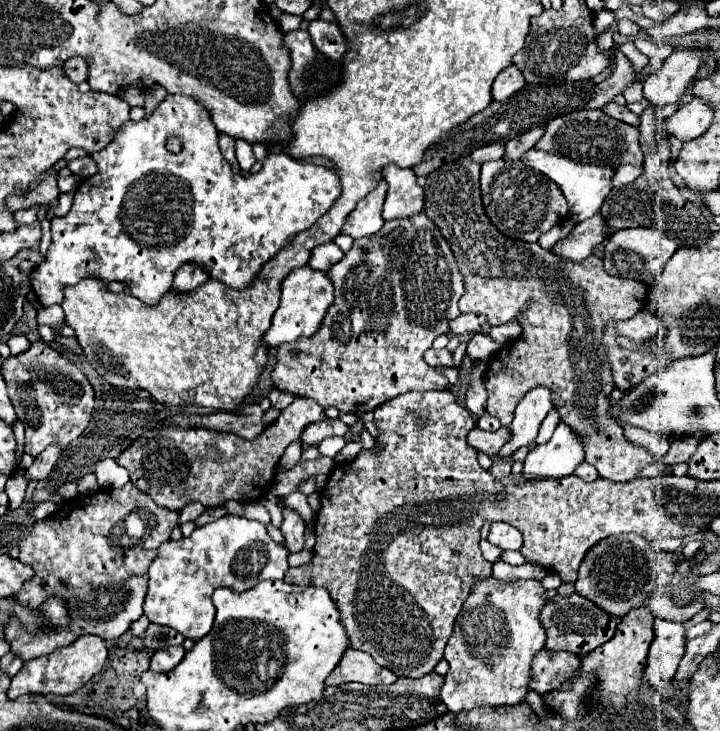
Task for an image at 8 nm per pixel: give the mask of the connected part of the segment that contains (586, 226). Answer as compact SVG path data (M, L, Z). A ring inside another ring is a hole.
M594 214L592 218L576 224L572 234L566 240L562 240L558 246L554 246L552 252L568 260L584 260L606 238L610 238L608 224L602 214Z

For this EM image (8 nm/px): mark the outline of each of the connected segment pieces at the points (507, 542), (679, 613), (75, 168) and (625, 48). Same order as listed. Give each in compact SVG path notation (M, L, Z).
M494 522L488 534L488 542L502 548L502 550L520 550L522 546L522 534L502 522Z
M650 596L648 608L653 616L658 616L667 620L676 620L676 622L686 622L690 620L696 612L704 608L704 600L696 596L696 604L688 604L686 608L680 608L674 600L667 596Z
M84 156L84 158L76 158L72 162L68 162L68 168L72 170L72 174L78 174L82 178L88 178L88 176L94 176L98 172L98 166L96 162L92 162L90 156Z
M626 42L626 44L622 44L622 46L618 46L618 50L630 60L630 64L632 64L632 70L634 70L634 74L638 74L646 64L648 64L648 58L632 44L632 42Z

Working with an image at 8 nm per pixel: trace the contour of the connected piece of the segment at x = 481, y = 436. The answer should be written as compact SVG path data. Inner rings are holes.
M504 426L496 432L484 432L480 428L474 428L466 440L468 440L468 446L476 448L478 452L494 456L504 446L504 440L508 440L508 430Z

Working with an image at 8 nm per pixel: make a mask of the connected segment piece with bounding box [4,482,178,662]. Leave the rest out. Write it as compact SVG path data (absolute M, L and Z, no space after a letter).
M126 484L116 490L98 490L94 494L78 494L72 500L66 500L58 506L58 510L36 522L32 530L20 540L20 562L28 564L34 570L34 576L22 586L18 594L10 598L18 600L22 606L40 608L48 598L60 596L68 604L70 624L66 628L40 628L38 632L28 632L24 624L15 617L10 618L4 626L4 638L12 644L12 652L16 652L24 662L34 656L50 654L54 648L68 646L78 636L96 634L104 640L120 638L134 620L142 616L142 604L148 594L148 566L156 558L160 544L170 540L172 528L176 528L178 512L164 510L154 504L154 500L136 490L134 484Z

